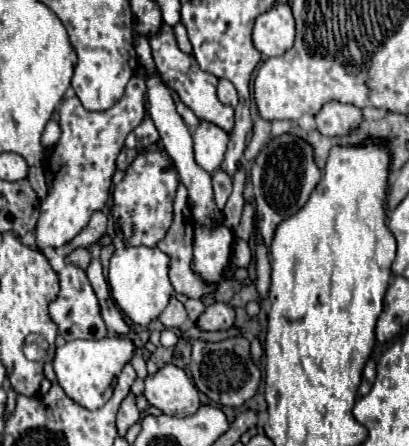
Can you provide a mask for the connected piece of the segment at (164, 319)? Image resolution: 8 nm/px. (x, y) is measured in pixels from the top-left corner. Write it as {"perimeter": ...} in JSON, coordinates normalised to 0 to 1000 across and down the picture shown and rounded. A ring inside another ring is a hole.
{"perimeter":[[[425,664],[416,668],[416,682],[411,691],[396,700],[391,709],[391,722],[406,726],[406,735],[440,735],[445,726],[460,722],[460,704],[450,695],[450,682],[435,677]]]}

